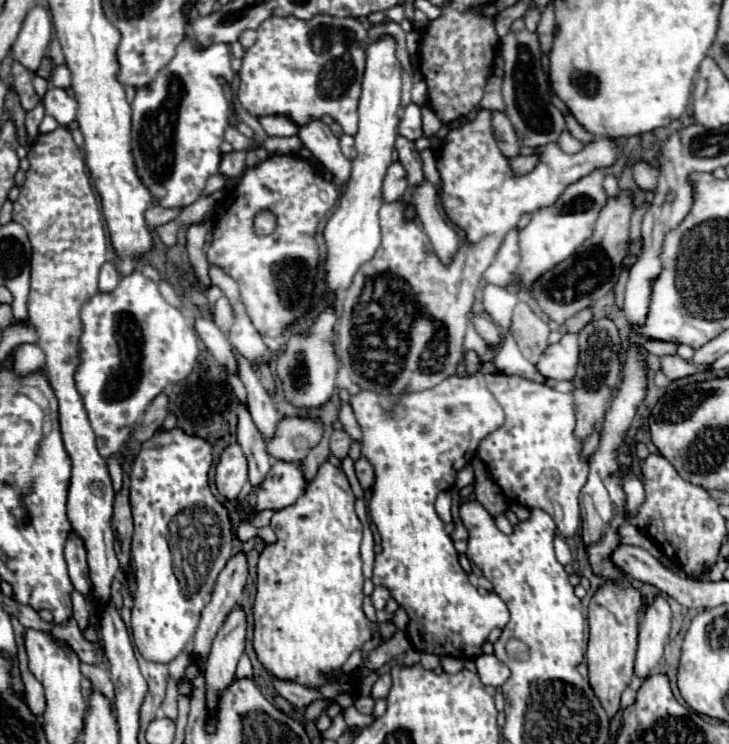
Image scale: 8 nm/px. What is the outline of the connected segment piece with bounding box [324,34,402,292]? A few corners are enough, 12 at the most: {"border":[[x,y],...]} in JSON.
{"border":[[396,40],[366,48],[358,156],[324,228],[326,282],[350,286],[380,244],[402,66]]}

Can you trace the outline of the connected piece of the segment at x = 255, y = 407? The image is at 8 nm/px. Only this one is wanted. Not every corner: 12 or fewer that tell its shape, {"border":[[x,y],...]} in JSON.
{"border":[[240,362],[248,410],[264,442],[274,438],[282,414],[250,364]]}

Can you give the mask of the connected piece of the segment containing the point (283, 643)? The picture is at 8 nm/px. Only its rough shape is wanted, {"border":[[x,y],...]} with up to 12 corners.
{"border":[[324,462],[272,516],[254,650],[320,688],[396,624],[362,610],[362,524]]}

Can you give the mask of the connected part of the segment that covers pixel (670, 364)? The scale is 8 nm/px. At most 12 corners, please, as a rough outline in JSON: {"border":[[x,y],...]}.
{"border":[[664,356],[662,372],[668,380],[696,374],[692,362],[680,356]]}

